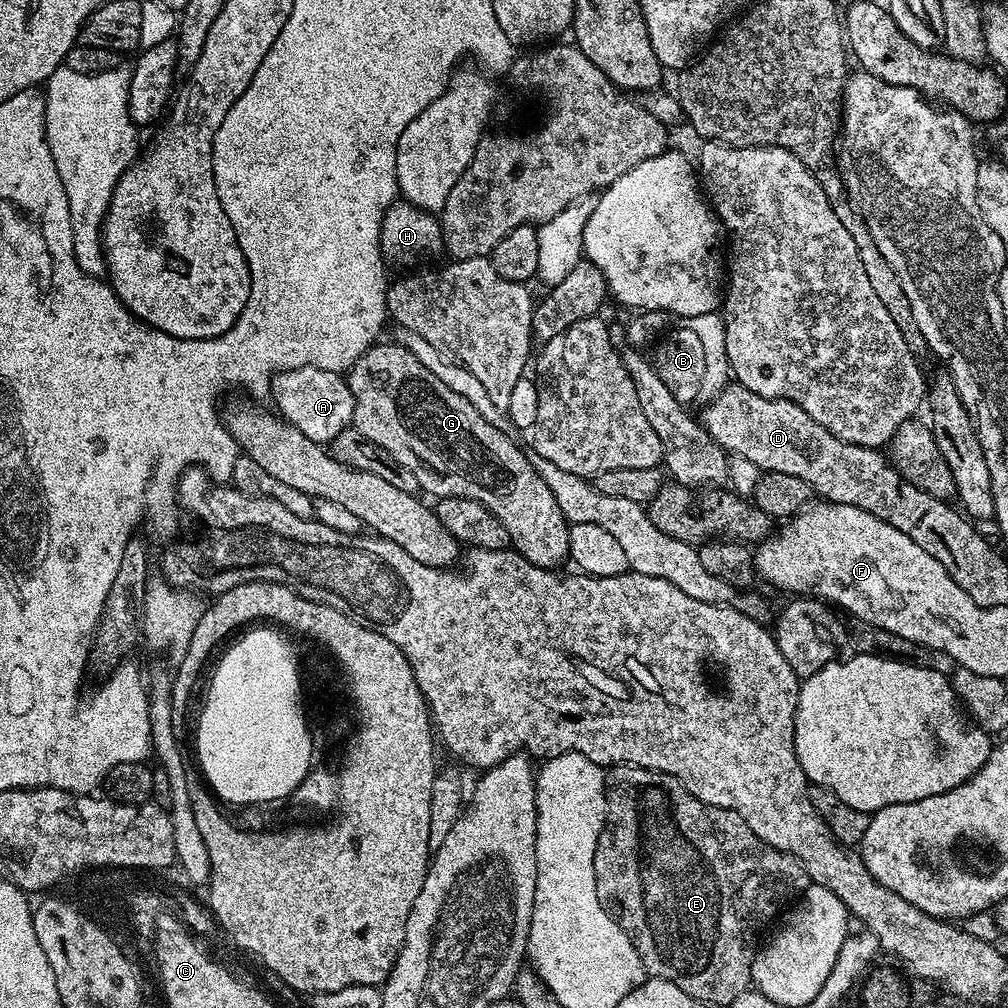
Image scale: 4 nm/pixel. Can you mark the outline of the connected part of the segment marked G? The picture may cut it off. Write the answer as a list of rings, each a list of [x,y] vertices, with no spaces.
[[[377,342],[367,348],[347,369],[346,379],[354,394],[354,418],[352,427],[362,434],[374,446],[386,450],[414,478],[418,478],[421,489],[429,492],[432,498],[442,496],[465,496],[477,500],[491,510],[506,526],[506,534],[510,534],[510,545],[526,562],[539,568],[559,569],[563,560],[569,559],[570,550],[569,523],[558,508],[550,486],[542,482],[535,463],[507,436],[504,428],[495,428],[482,414],[466,400],[441,382],[438,374],[430,374],[410,350],[406,350],[395,342]]]

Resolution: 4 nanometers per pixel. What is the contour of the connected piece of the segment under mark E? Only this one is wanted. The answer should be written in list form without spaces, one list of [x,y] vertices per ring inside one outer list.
[[[621,764],[613,767],[607,773],[606,787],[608,813],[604,819],[604,829],[598,838],[598,846],[594,850],[594,878],[601,904],[630,938],[638,958],[644,964],[644,971],[649,977],[674,982],[674,986],[678,986],[678,990],[686,990],[686,994],[690,994],[690,998],[702,1001],[705,1006],[712,1006],[712,1004],[726,1006],[730,1002],[734,1002],[734,998],[738,998],[753,987],[752,963],[761,947],[762,937],[769,931],[768,923],[776,915],[779,917],[793,901],[803,896],[804,891],[808,889],[810,881],[802,862],[798,862],[798,858],[770,846],[762,838],[758,838],[758,834],[754,834],[754,830],[750,830],[750,826],[746,826],[746,822],[734,810],[710,806],[706,802],[694,798],[694,794],[690,794],[684,783],[676,776],[665,772],[655,772],[649,768],[634,768],[630,764]]]

